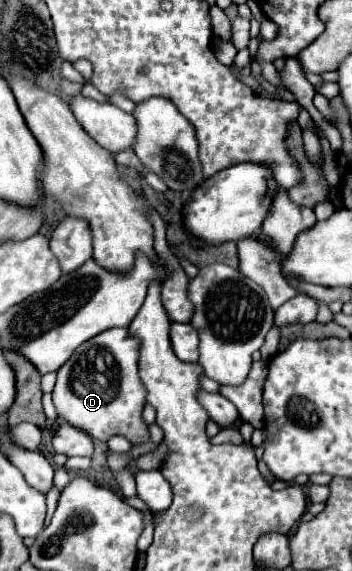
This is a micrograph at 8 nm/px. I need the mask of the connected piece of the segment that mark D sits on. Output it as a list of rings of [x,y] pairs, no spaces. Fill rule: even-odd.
[[[115,327],[95,335],[77,347],[57,373],[53,403],[61,419],[89,433],[93,439],[107,441],[111,435],[123,435],[133,445],[149,439],[147,425],[141,419],[145,407],[145,387],[137,375],[137,347],[141,341],[127,327]]]

